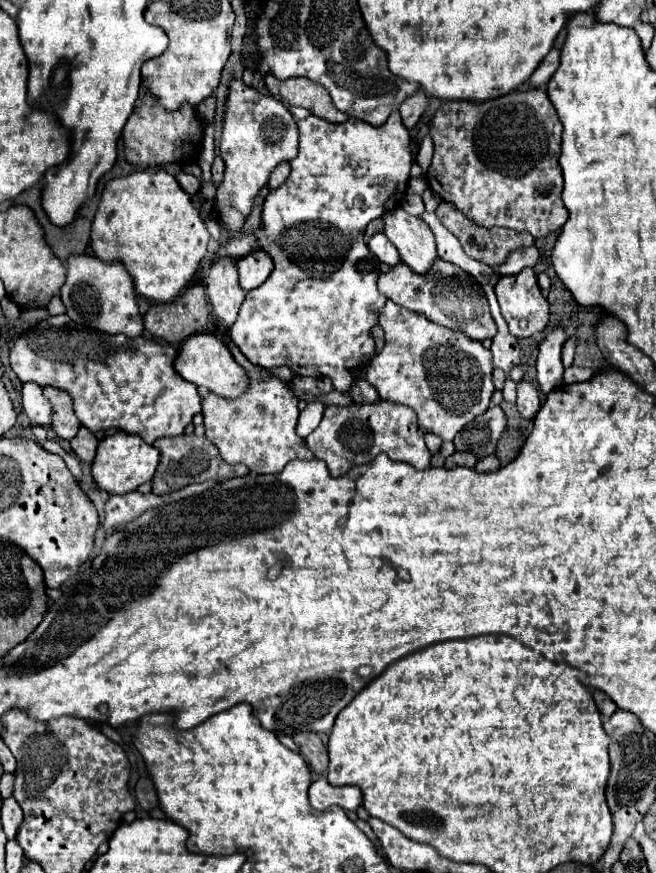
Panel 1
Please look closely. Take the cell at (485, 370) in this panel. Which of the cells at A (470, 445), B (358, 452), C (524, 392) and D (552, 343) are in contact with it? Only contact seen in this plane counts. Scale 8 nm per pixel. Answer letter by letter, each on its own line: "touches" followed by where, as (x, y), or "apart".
A: touches (470, 422)
B: touches (408, 407)
C: apart
D: apart

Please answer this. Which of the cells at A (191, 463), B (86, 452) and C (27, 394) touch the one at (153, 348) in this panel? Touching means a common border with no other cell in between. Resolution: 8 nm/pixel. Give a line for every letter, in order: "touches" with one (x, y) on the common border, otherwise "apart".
A: touches (165, 437)
B: touches (89, 428)
C: touches (34, 381)

